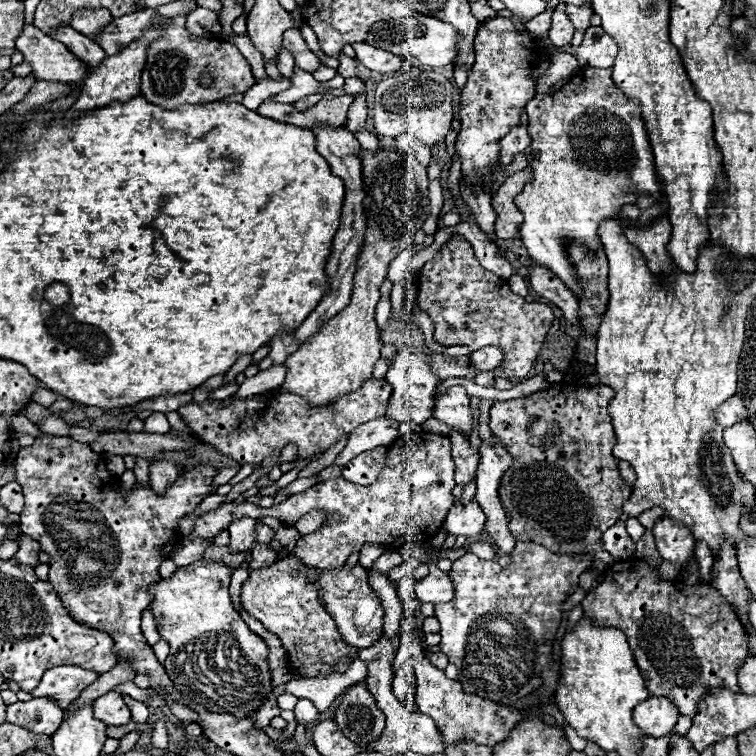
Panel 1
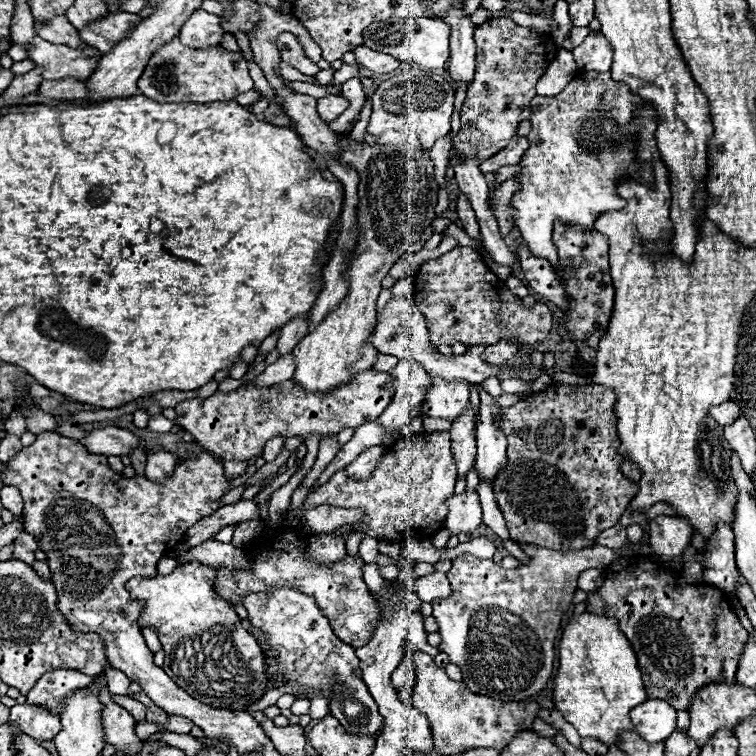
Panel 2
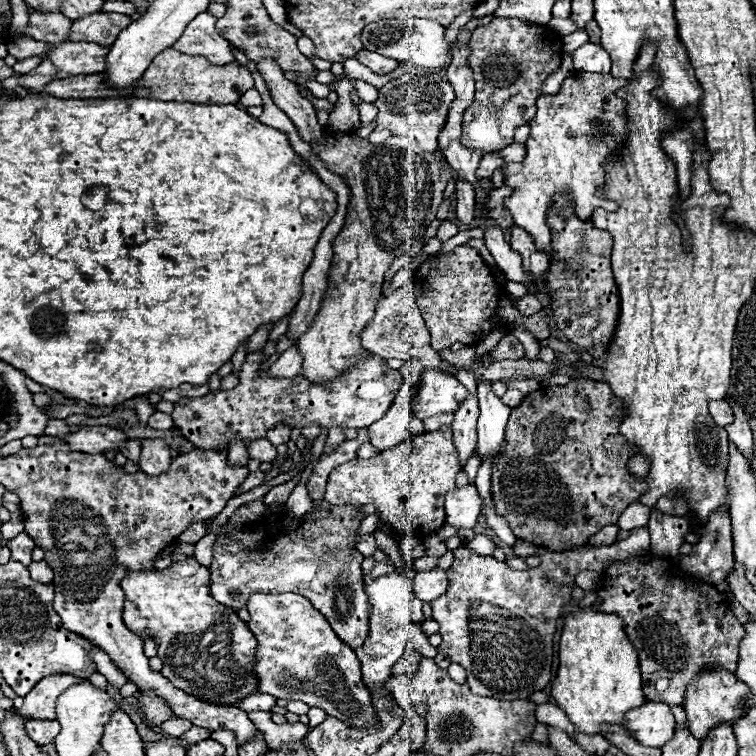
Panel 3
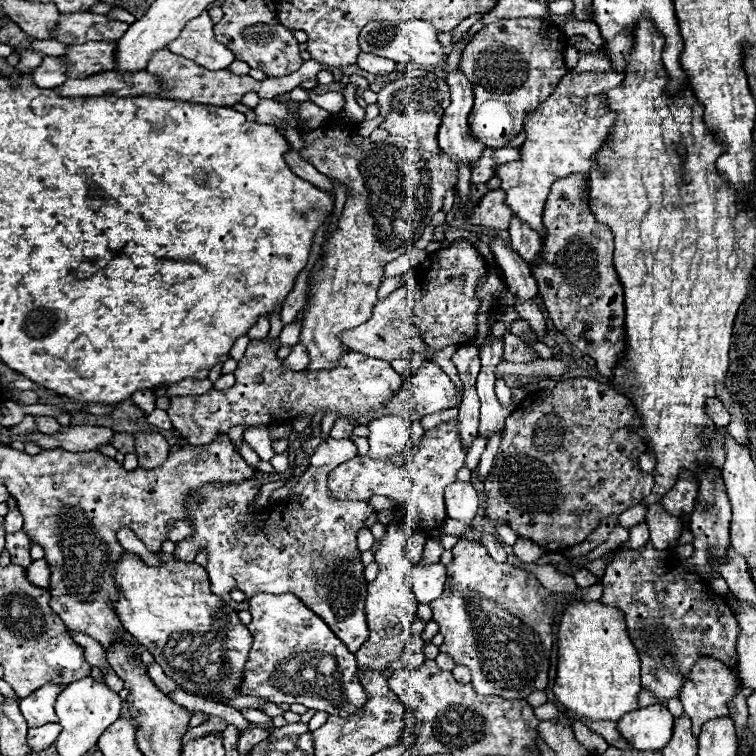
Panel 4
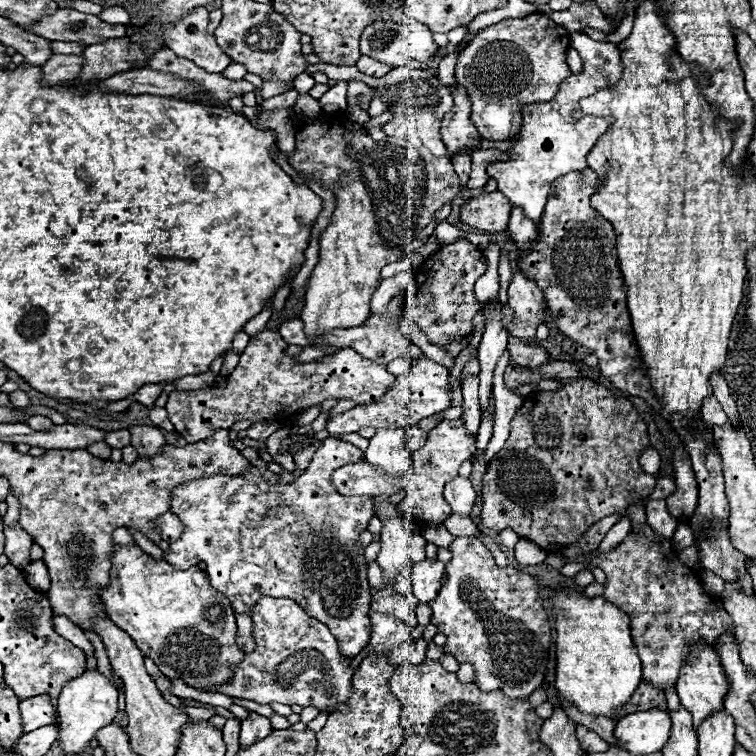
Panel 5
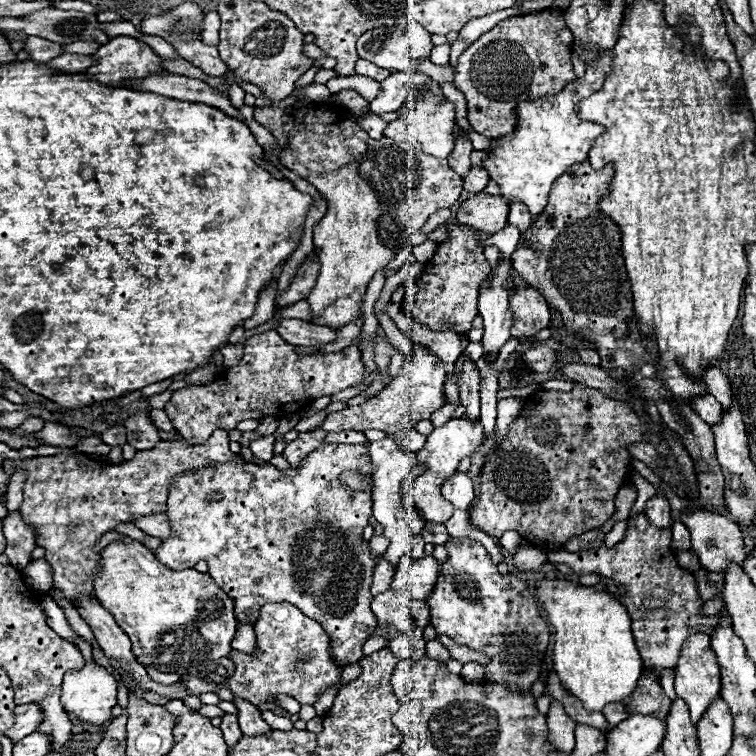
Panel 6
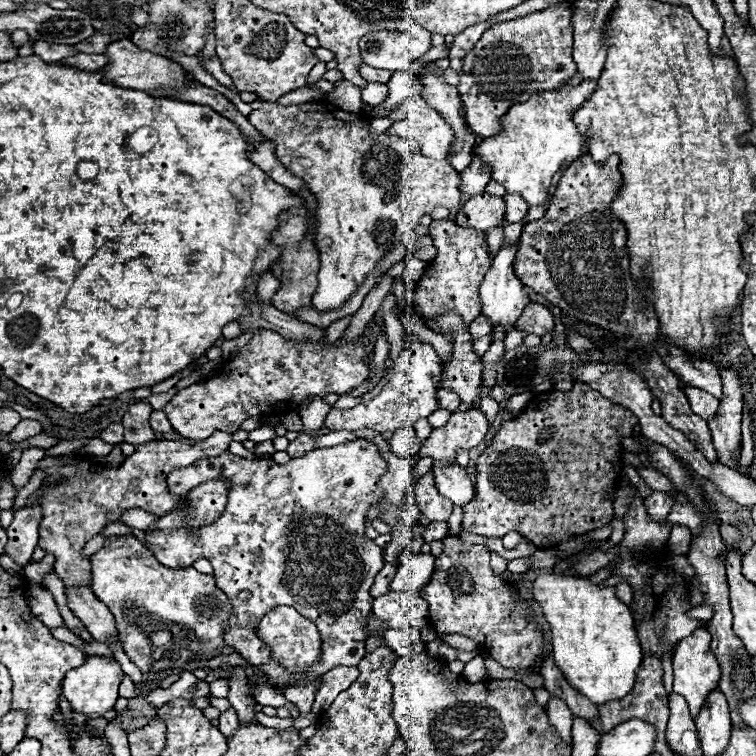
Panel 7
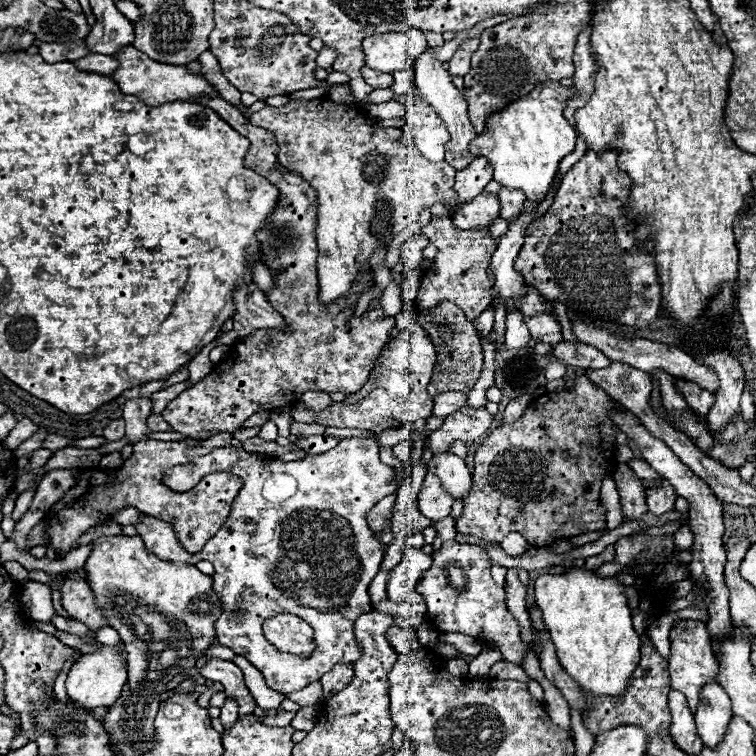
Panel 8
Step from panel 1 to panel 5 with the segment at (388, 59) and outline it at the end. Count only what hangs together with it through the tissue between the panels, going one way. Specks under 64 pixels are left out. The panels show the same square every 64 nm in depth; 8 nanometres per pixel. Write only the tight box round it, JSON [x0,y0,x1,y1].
[356,56,392,78]

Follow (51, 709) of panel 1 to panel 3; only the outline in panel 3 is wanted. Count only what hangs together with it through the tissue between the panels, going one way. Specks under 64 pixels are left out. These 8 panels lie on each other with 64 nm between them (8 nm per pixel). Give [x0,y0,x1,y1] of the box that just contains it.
[24,718,60,746]

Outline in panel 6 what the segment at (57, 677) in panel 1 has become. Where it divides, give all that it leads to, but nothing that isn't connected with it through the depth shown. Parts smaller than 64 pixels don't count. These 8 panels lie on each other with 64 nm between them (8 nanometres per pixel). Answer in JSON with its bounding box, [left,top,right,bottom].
[6,704,44,744]

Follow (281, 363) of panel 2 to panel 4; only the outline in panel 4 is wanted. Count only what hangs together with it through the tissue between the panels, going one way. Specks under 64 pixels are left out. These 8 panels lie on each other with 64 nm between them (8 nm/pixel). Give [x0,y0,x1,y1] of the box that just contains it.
[282,344,308,372]

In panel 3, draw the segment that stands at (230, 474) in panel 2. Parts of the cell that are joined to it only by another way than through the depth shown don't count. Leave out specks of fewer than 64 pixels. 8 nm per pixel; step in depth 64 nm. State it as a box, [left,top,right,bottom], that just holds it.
[228,440,248,466]

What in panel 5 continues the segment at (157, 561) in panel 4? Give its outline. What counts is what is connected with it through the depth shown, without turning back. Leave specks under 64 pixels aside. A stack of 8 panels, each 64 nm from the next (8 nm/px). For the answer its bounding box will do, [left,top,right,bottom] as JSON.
[112,527,136,546]

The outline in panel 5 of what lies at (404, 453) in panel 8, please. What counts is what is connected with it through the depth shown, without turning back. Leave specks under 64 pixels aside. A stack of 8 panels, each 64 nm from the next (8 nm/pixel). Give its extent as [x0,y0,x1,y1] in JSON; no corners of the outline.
[406,424,426,452]

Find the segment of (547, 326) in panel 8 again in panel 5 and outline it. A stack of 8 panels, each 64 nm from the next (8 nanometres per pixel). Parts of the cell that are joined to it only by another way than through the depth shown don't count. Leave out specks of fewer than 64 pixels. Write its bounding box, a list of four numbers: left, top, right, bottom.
[508,268,546,346]

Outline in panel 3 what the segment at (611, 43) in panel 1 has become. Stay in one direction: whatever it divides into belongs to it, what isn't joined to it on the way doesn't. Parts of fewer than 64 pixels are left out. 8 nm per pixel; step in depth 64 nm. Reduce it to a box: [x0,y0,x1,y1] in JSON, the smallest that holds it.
[572,42,610,74]

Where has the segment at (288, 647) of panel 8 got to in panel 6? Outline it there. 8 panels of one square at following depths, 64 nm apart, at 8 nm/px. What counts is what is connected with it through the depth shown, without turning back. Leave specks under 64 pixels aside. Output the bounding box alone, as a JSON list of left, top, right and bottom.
[182,604,342,706]

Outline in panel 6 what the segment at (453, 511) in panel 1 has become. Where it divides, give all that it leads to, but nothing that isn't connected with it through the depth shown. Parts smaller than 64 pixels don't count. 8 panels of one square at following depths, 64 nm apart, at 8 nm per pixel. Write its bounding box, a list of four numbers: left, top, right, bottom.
[442,472,474,510]

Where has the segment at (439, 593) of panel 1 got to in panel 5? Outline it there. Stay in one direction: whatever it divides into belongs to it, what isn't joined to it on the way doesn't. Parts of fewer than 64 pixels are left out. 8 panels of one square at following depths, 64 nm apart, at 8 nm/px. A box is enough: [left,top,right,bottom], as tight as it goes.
[410,560,444,604]

